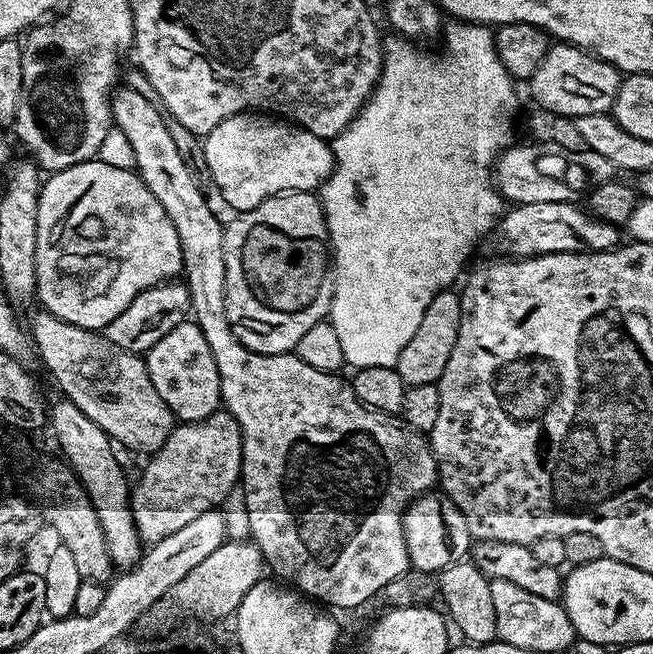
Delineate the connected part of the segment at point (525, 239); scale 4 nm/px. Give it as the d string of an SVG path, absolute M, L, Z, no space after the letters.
M571 201L538 202L515 205L511 207L500 219L498 226L498 242L504 246L508 242L507 252L511 257L524 259L530 256L544 256L546 253L562 252L604 252L617 247L622 240L619 227L611 222L599 220L595 215L586 211L583 207L578 208Z

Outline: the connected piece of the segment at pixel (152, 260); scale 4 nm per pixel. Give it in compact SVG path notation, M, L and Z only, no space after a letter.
M99 158L83 160L80 164L70 166L61 172L53 172L43 181L38 202L38 250L36 251L36 296L42 308L74 326L88 329L103 330L108 323L114 321L118 314L130 306L130 302L138 294L152 288L156 284L171 281L181 275L182 246L178 242L178 230L174 230L174 222L170 222L170 214L162 210L162 202L150 194L146 182L142 182L139 172L132 168L119 168L102 162Z

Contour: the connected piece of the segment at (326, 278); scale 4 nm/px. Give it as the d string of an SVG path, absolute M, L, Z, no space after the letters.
M282 192L278 196L266 198L250 210L236 212L233 217L232 221L224 224L223 236L223 254L226 259L226 316L230 321L230 326L236 337L242 342L242 346L246 346L250 350L271 356L283 352L291 353L303 334L306 334L311 326L329 315L332 306L334 276L330 271L332 259L328 243L328 223L324 217L324 208L320 204L319 195L316 192Z

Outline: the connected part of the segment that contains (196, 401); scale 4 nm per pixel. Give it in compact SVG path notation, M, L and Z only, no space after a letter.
M185 318L174 330L163 335L142 357L159 397L166 402L177 421L196 423L210 418L222 408L218 362L214 362L214 354L210 354L206 334L202 334L195 320Z

